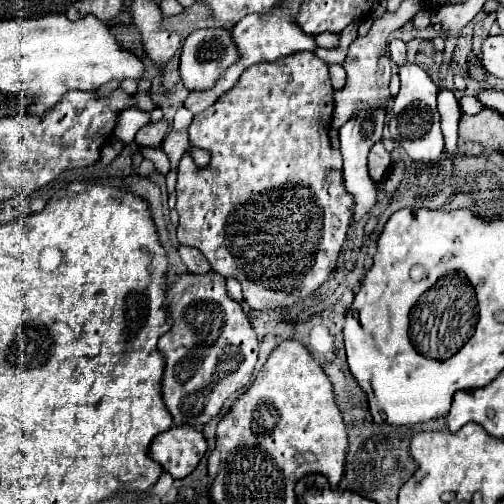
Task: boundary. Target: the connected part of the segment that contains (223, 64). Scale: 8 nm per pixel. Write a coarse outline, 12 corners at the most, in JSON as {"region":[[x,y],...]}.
{"region":[[222,27],[198,29],[182,45],[188,91],[210,89],[238,61]]}

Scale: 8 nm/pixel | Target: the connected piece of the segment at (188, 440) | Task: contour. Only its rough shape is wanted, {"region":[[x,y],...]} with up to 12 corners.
{"region":[[178,425],[156,435],[150,453],[182,479],[208,445],[202,431]]}

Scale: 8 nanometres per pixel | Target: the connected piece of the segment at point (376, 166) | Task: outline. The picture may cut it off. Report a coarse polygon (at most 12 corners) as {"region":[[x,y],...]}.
{"region":[[378,141],[368,153],[368,175],[374,183],[384,179],[390,153]]}

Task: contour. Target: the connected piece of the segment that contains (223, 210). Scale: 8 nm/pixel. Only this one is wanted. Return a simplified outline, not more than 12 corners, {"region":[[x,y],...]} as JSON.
{"region":[[328,63],[248,67],[194,115],[178,241],[292,307],[352,217]]}

